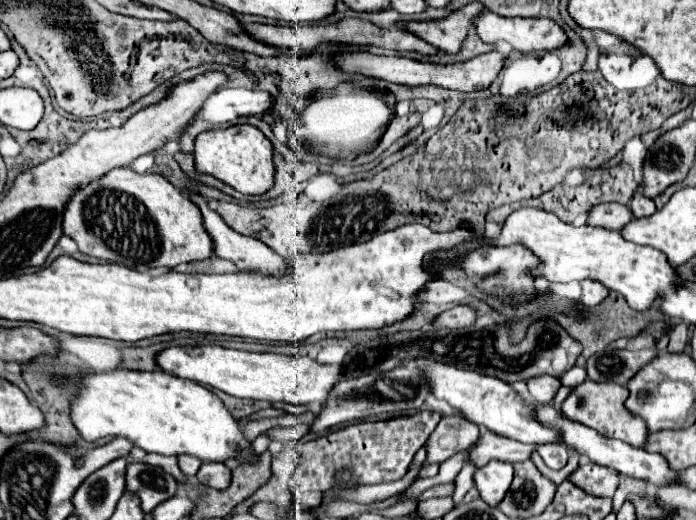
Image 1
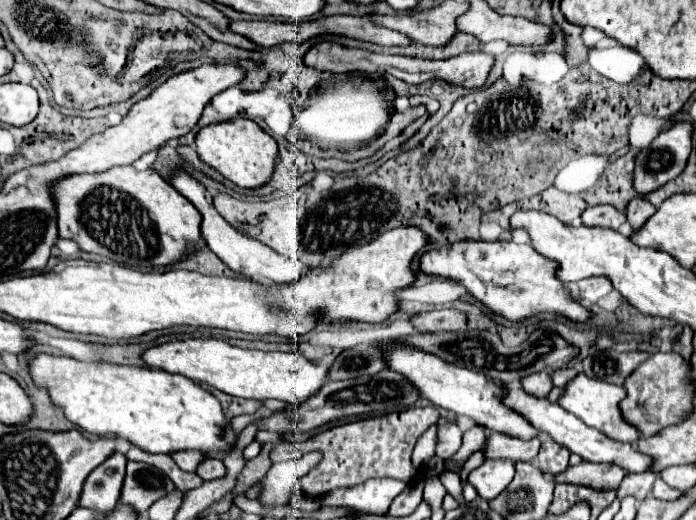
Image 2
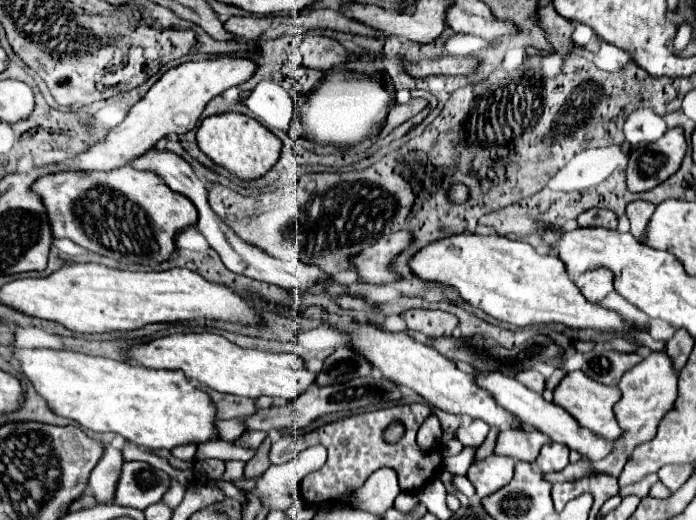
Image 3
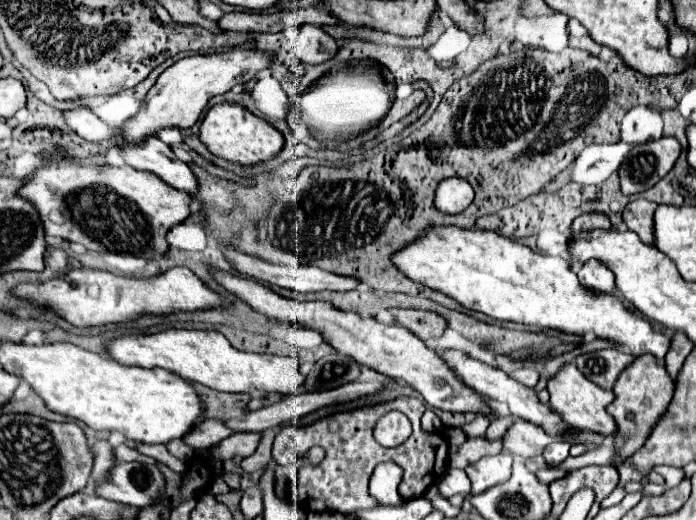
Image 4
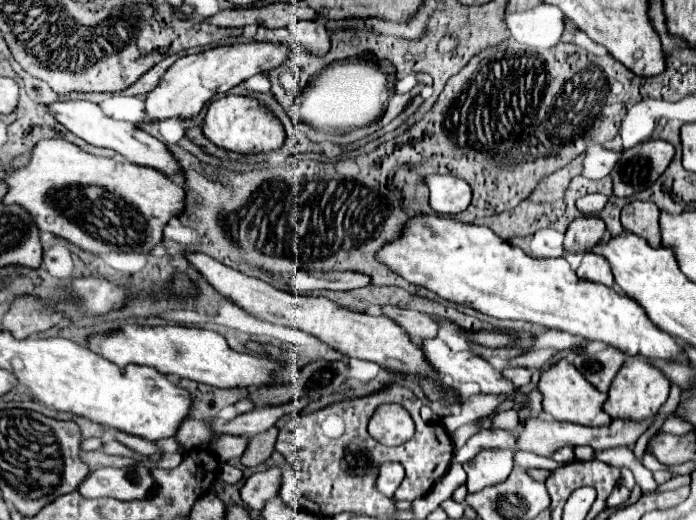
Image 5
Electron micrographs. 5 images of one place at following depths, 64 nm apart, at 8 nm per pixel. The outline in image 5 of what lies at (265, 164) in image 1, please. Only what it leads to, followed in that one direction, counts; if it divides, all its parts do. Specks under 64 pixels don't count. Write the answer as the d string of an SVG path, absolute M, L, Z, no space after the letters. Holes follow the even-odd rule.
M224 96L208 106L202 122L204 136L218 148L238 154L262 154L278 150L284 144L284 128L258 100L248 96Z

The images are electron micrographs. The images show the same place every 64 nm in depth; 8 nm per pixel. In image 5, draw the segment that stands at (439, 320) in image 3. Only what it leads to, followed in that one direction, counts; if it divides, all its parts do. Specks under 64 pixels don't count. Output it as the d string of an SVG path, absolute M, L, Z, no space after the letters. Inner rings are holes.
M384 306L382 312L392 318L396 324L400 324L412 340L428 340L436 338L440 324L436 324L436 318L424 312L416 310L402 310L398 306Z

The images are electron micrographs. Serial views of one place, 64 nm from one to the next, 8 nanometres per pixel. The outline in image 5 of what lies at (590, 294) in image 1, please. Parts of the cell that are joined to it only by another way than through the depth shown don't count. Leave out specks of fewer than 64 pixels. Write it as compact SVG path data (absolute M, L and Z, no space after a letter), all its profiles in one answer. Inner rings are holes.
M586 252L584 254L584 260L576 272L582 280L588 280L588 282L598 282L598 284L604 284L604 286L612 286L614 284L614 276L610 272L610 264L598 256L598 254L592 254L592 252Z

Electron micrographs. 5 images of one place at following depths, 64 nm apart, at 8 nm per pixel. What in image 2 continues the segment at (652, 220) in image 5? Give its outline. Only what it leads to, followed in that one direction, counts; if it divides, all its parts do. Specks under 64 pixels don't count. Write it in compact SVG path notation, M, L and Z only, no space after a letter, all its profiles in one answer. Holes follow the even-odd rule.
M634 196L628 204L628 222L632 224L634 230L638 230L652 214L656 212L656 208L646 200L646 198L640 198L640 196Z

